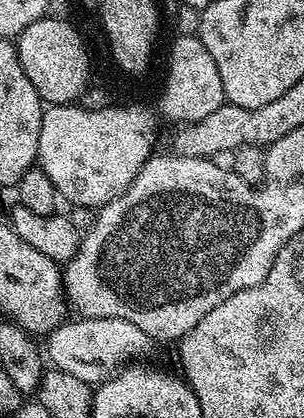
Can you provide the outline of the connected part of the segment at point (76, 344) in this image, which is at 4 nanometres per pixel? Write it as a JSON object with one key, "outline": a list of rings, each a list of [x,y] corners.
{"outline":[[[106,314],[102,318],[82,317],[79,320],[67,320],[60,324],[46,337],[45,354],[56,369],[76,376],[90,386],[108,381],[113,375],[123,370],[132,362],[147,355],[154,339],[143,332],[134,319],[119,314]]]}

